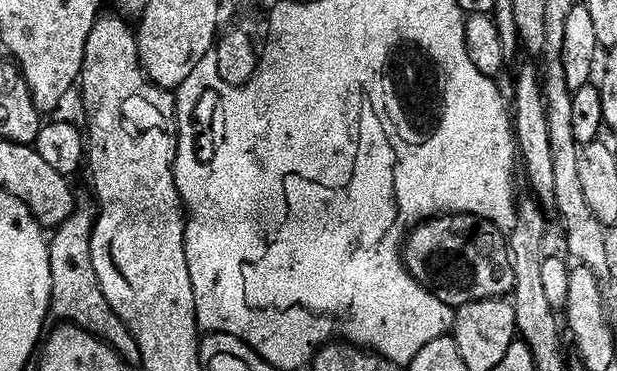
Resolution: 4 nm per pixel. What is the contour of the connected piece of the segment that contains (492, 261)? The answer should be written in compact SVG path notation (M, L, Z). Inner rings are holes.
M440 215L438 219L429 219L419 224L403 244L403 264L430 295L456 309L477 301L502 299L515 290L513 251L504 232L487 219L479 219L476 215Z

